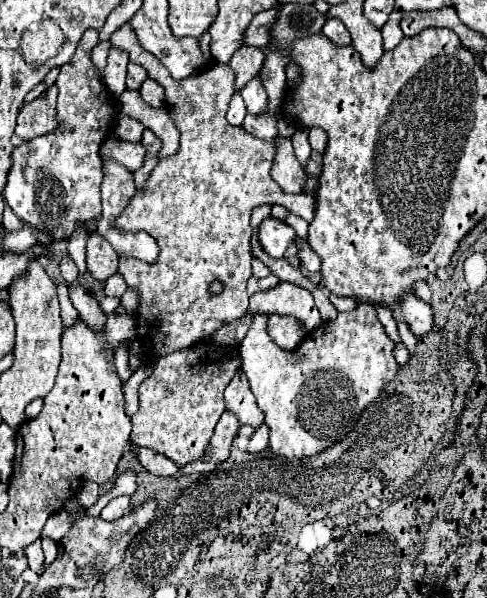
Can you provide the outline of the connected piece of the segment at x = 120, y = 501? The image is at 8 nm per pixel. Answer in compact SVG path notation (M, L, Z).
M126 495L114 497L114 499L102 509L100 519L104 519L104 521L116 521L116 519L120 519L120 517L128 511L128 507L130 507L130 497L126 497Z

